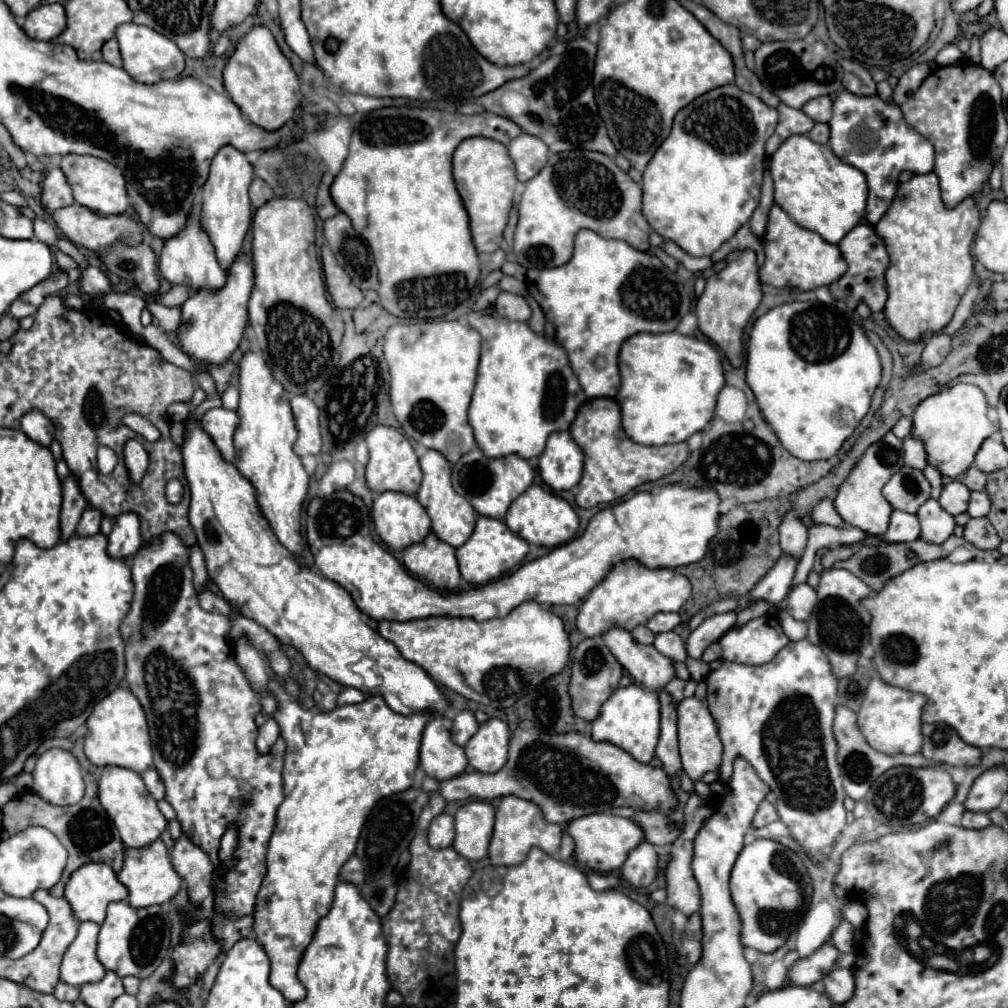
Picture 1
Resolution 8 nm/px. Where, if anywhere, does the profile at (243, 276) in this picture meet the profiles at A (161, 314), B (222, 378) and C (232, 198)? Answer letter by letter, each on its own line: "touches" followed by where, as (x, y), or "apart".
A: touches (179, 322)
B: touches (218, 364)
C: touches (233, 262)

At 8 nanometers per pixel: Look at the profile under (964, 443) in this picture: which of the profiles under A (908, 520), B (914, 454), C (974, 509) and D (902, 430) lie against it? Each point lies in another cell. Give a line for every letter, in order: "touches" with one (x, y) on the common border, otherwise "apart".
A: apart
B: touches (923, 447)
C: apart
D: touches (912, 425)

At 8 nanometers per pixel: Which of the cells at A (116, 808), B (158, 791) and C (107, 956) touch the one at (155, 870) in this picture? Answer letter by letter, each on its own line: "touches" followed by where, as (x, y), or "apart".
A: touches (143, 846)
B: apart
C: touches (145, 906)

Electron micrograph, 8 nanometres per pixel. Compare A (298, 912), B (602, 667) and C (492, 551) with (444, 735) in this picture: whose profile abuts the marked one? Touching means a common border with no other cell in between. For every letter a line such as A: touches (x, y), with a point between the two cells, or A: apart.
A: touches (421, 740)
B: apart
C: apart

